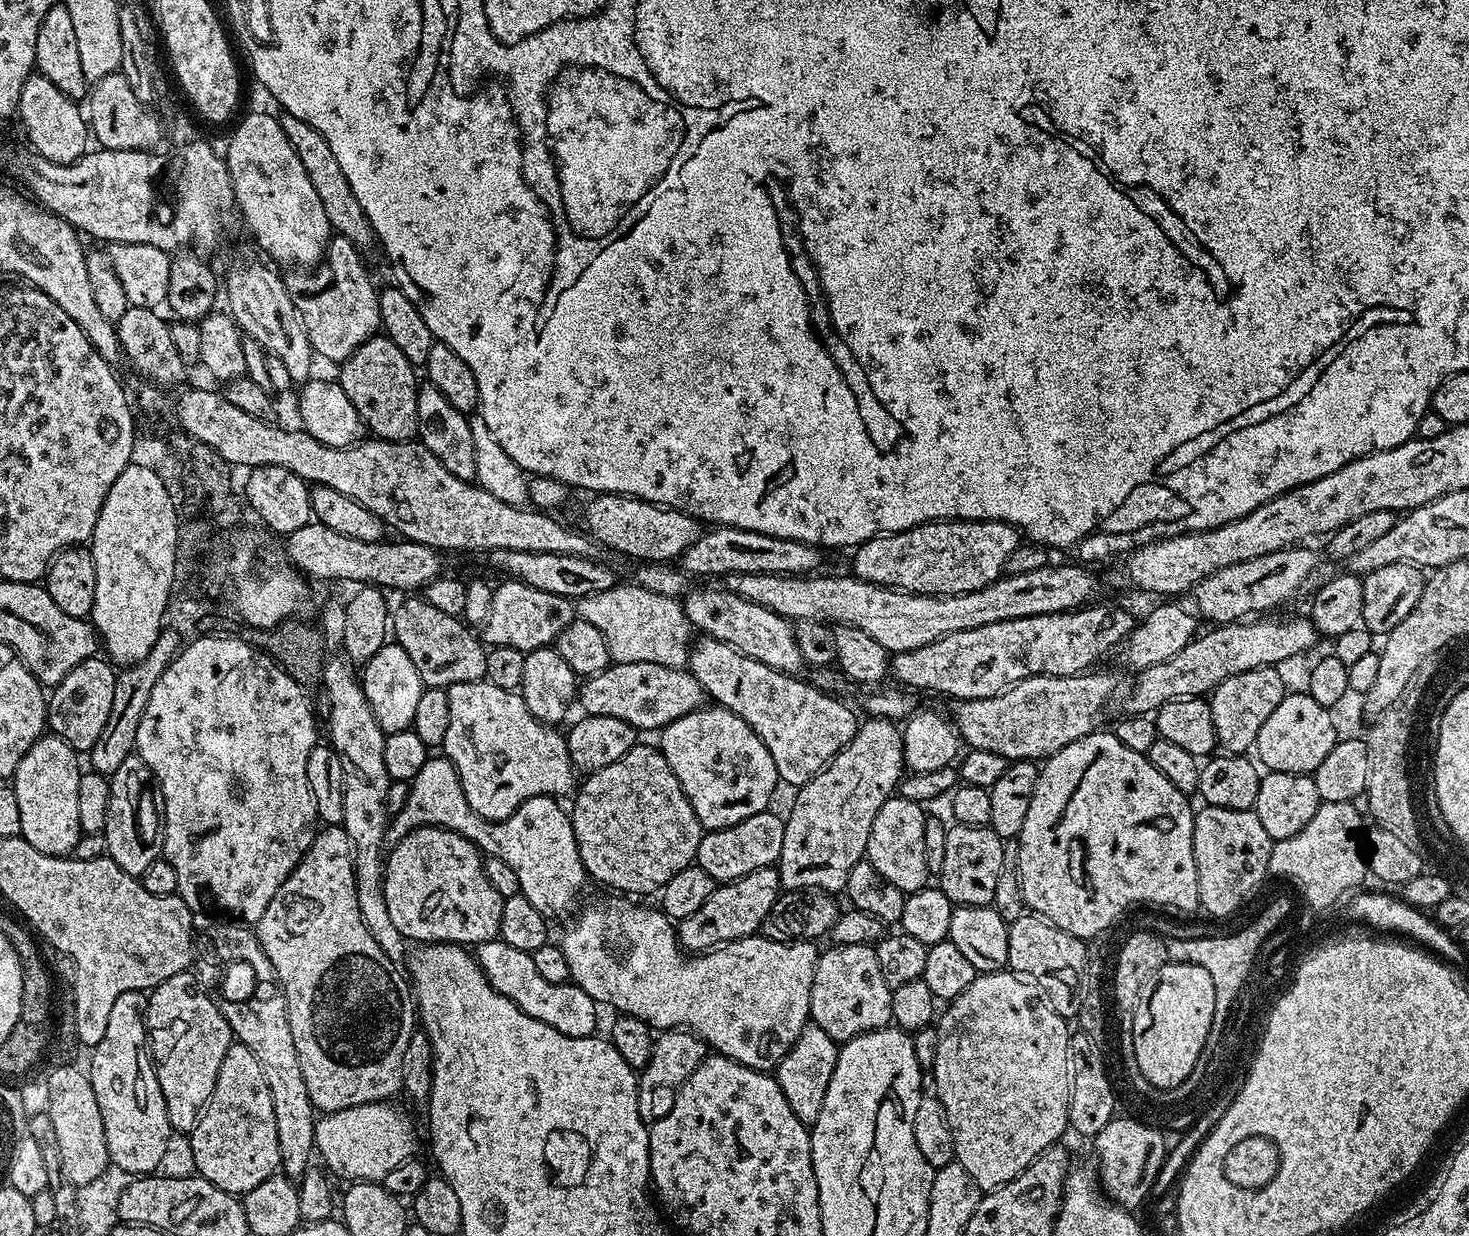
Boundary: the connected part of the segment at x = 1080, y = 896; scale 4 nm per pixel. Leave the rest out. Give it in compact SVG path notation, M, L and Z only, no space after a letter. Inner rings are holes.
M1097 730L1089 736L1070 742L1053 756L1047 757L1040 768L1040 777L1034 790L1034 798L1030 798L1030 810L1026 810L1026 822L1018 837L1020 856L1018 855L1018 871L1020 873L1020 889L1024 895L1024 903L1035 915L1044 916L1054 926L1066 930L1066 934L1076 936L1088 942L1099 932L1107 933L1109 927L1131 904L1169 904L1180 912L1197 911L1200 908L1198 894L1198 870L1194 862L1194 808L1188 805L1189 797L1180 792L1163 776L1142 752L1130 750L1130 746L1122 746L1111 731Z

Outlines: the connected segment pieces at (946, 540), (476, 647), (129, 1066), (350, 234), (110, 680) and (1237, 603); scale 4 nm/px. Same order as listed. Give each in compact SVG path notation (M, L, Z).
M933 520L930 524L919 524L917 528L908 528L904 532L889 532L875 536L872 540L866 541L865 544L859 545L854 552L856 557L852 560L851 571L859 580L865 580L871 584L880 584L883 588L898 588L901 592L913 592L923 596L957 596L963 592L982 590L987 584L992 584L995 580L1005 575L1008 563L1010 562L1010 554L1014 554L1014 550L1021 542L1021 533L1013 528L1011 524L1001 520Z
M404 598L401 600L404 601L397 608L395 605L394 611L391 613L390 632L395 643L400 644L402 650L406 650L406 654L410 654L410 662L414 662L414 667L418 670L425 688L443 688L447 690L458 682L474 682L475 680L484 679L486 674L485 645L481 643L477 633L463 619L450 614L442 614L442 610L430 606L430 602L426 602L422 598Z
M127 992L122 994L122 998L118 998L118 1002L114 1002L114 1007L110 1010L110 1023L106 1025L106 1038L102 1038L102 1042L98 1042L96 1048L91 1049L92 1068L90 1067L90 1079L94 1086L94 1098L98 1098L98 1110L102 1110L102 1126L106 1134L106 1150L108 1151L109 1161L113 1165L116 1164L124 1172L132 1172L128 1174L152 1174L159 1169L162 1162L162 1154L165 1151L167 1138L173 1133L172 1128L168 1124L168 1115L166 1114L166 1102L162 1098L162 1090L158 1086L158 1078L156 1077L156 1068L152 1065L152 1058L148 1046L148 1030L144 1022L144 1014L146 1011L146 1000L139 992Z
M283 111L277 120L282 126L283 133L294 146L295 153L301 159L302 166L305 167L306 174L309 175L310 182L313 183L314 190L321 199L323 209L326 212L327 220L330 222L333 231L351 242L355 248L361 252L366 252L368 248L375 247L376 239L373 227L365 216L360 203L354 198L350 184L346 181L346 176L342 173L341 167L334 158L333 151L330 150L329 143L318 130L302 122L300 118L295 118L289 112Z
M94 655L88 660L78 662L62 682L58 682L55 688L51 689L47 697L48 714L46 724L55 735L62 737L71 748L77 753L87 753L98 742L98 734L106 727L106 718L110 718L110 705L114 702L114 682L116 681L117 669L107 659Z
M1293 546L1220 568L1214 574L1199 580L1195 588L1191 589L1190 596L1196 599L1195 611L1203 619L1205 616L1206 619L1213 620L1211 623L1216 626L1235 624L1253 614L1271 613L1268 612L1271 608L1294 599L1315 572L1315 554L1308 546Z

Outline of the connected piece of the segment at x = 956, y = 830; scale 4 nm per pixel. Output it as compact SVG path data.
M953 823L946 834L946 854L942 857L942 870L938 886L954 906L989 906L998 886L1000 872L1006 859L1005 841L987 826L966 826Z

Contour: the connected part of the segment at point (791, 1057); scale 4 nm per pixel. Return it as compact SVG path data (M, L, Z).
M809 1023L792 1049L776 1065L776 1081L780 1083L782 1094L786 1094L786 1102L790 1102L790 1110L798 1114L803 1124L815 1124L822 1110L822 1098L826 1098L826 1086L830 1086L830 1078L834 1078L834 1066L838 1062L839 1053L837 1041L832 1040L830 1034L826 1034L826 1030L822 1030L817 1024Z

